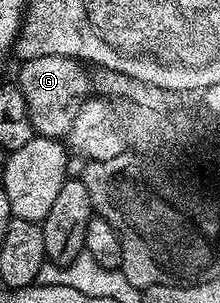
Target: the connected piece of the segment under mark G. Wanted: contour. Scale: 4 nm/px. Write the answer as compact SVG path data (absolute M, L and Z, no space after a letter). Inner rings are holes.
M68 56L33 58L22 61L21 67L17 83L29 106L29 118L36 133L52 138L66 137L73 118L77 118L93 92L92 77L83 69L86 67Z

